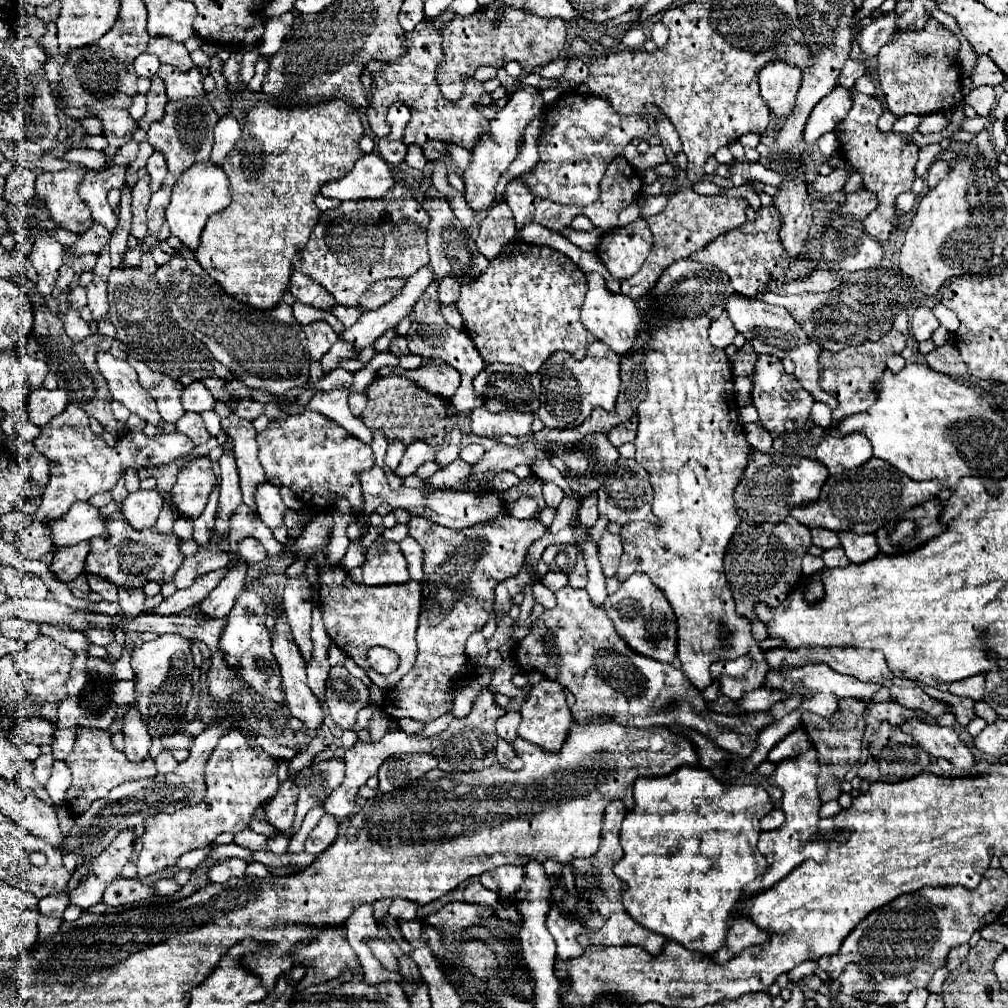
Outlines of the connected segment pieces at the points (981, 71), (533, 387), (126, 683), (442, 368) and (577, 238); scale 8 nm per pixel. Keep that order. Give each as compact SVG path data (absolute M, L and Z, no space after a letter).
M979 55L977 59L977 67L975 71L971 73L971 79L973 79L973 87L979 87L979 85L999 85L1003 81L1007 81L1005 73L987 57L987 55Z
M493 363L487 365L475 379L473 387L483 397L483 407L491 411L521 411L521 413L537 413L539 409L539 377L525 373L519 365L505 365L505 363Z
M121 680L111 685L109 698L116 705L130 705L134 701L134 680Z
M427 365L427 367L419 367L415 371L407 371L397 367L393 371L395 375L405 375L407 379L415 381L417 385L425 387L431 393L439 393L439 397L453 397L453 393L459 387L461 375L457 373L457 369L449 367L449 365Z
M567 227L565 231L561 231L563 237L567 237L571 243L575 243L577 247L581 247L583 251L597 251L597 241L601 241L603 231L601 229L591 229L591 231L575 231L571 227Z

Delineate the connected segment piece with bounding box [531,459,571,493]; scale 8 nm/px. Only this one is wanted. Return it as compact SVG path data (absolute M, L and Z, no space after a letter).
M537 459L537 461L531 465L531 471L533 471L537 477L541 477L543 481L555 483L555 485L559 485L565 493L571 493L571 489L569 489L569 485L567 485L565 477L549 463L549 459Z

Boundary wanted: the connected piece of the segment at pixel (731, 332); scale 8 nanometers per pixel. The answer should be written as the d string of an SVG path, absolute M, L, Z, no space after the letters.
M723 311L723 313L719 315L719 319L711 323L711 329L709 329L709 341L711 341L715 347L725 349L727 345L733 343L735 335L737 335L737 331L733 329L733 323L729 321L729 315Z

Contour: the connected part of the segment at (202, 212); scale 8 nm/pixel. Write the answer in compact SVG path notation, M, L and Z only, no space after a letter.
M207 161L207 163L197 163L191 165L179 179L177 185L173 187L173 195L171 195L171 203L165 211L171 235L179 237L183 245L187 245L191 251L195 251L199 247L199 239L201 239L201 231L207 223L207 219L217 211L223 211L231 203L231 191L229 190L229 179L225 175L225 171Z

